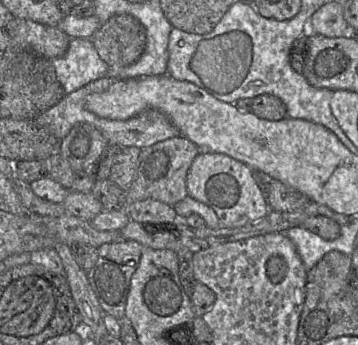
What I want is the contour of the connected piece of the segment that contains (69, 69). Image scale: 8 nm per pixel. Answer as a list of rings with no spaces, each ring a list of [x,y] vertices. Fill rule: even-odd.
[[[72,38],[65,55],[51,61],[65,95],[108,76],[109,66],[100,58],[91,39]]]

